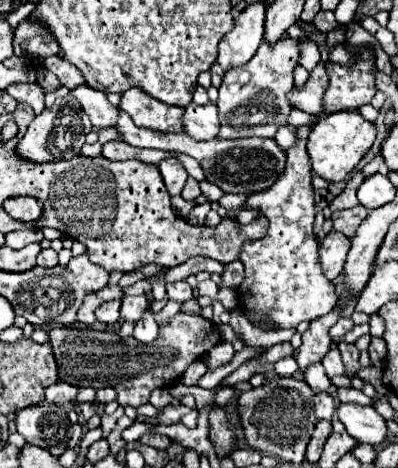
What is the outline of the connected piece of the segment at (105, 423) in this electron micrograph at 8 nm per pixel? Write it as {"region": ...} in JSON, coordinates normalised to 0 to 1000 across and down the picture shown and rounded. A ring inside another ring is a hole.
{"region":[[[299,868],[281,887],[259,885],[254,889],[254,915],[259,919],[256,936],[269,938],[276,923],[286,917],[294,900],[314,885],[312,872]]]}

